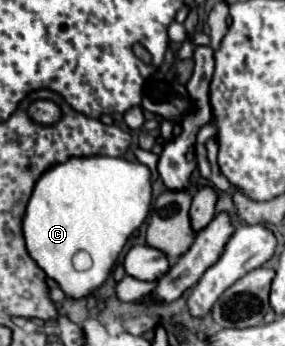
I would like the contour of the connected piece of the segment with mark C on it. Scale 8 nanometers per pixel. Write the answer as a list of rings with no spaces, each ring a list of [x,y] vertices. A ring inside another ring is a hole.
[[[92,156],[92,158],[70,158],[64,164],[56,164],[48,170],[38,182],[32,192],[32,198],[26,208],[24,216],[24,238],[30,256],[34,262],[60,284],[60,288],[70,298],[82,298],[94,292],[104,284],[114,266],[118,254],[122,252],[124,244],[128,242],[130,234],[140,228],[146,220],[152,202],[152,182],[150,170],[140,162],[128,162],[124,158],[110,158],[110,156]],[[78,250],[86,250],[92,256],[92,268],[78,272],[72,268],[72,258]]]

